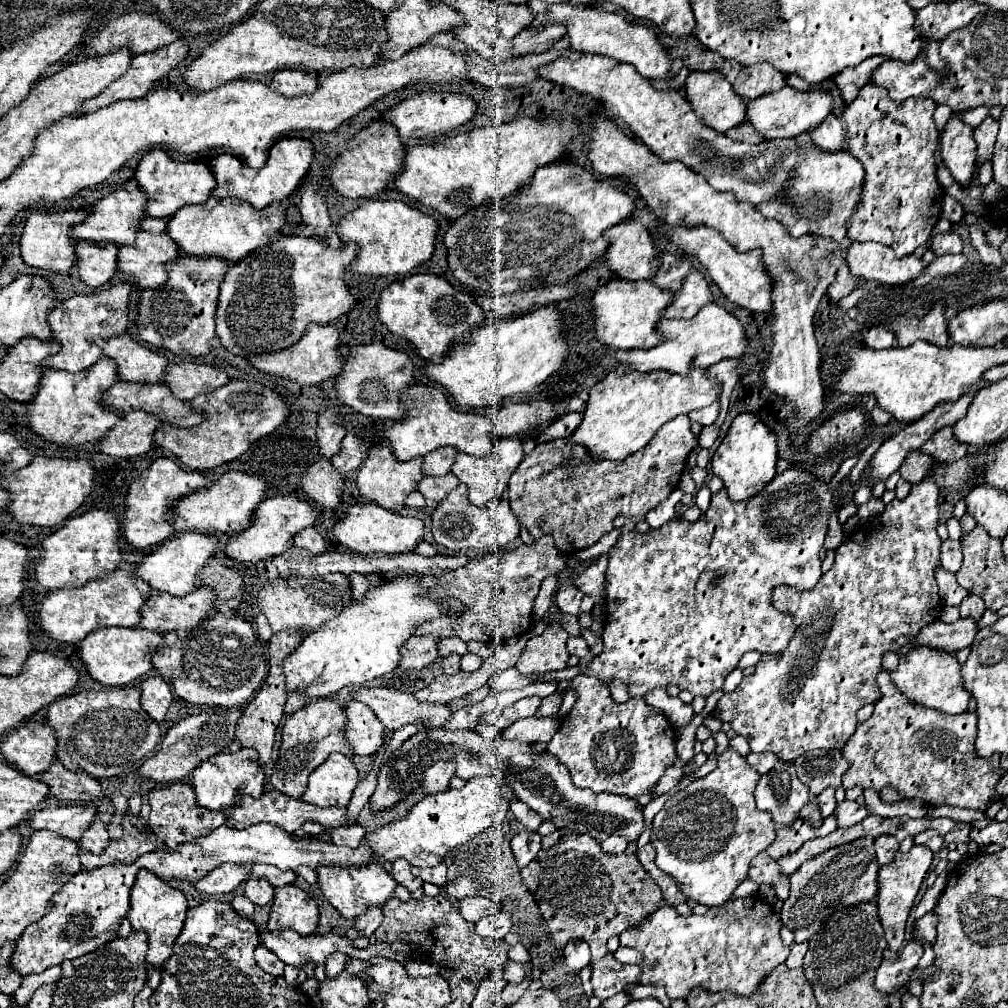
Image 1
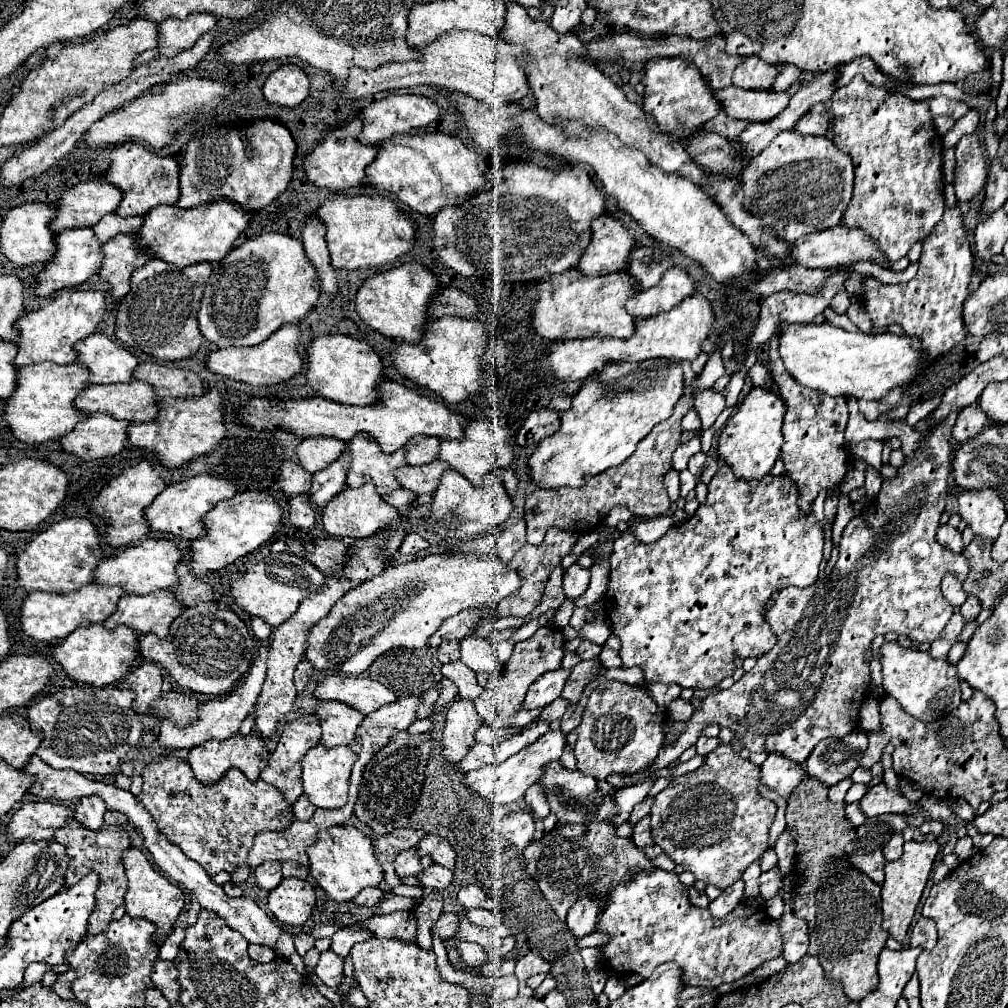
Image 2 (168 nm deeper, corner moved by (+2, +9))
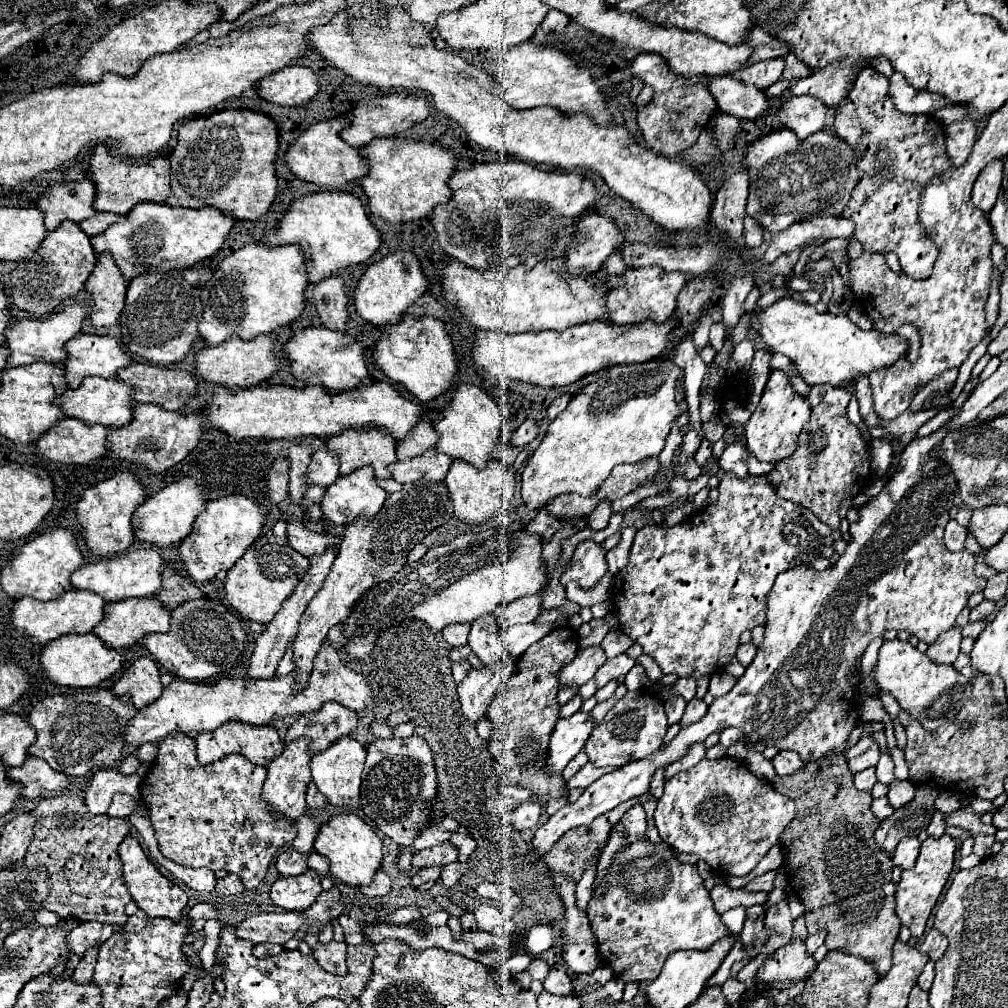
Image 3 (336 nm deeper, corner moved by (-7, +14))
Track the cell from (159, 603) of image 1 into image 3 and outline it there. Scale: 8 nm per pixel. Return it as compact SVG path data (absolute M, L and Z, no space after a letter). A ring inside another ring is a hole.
M156 597L124 599L124 601L108 603L104 619L92 631L110 647L122 649L134 645L146 633L168 633L168 621L170 621L170 609L166 609L162 601L158 601Z

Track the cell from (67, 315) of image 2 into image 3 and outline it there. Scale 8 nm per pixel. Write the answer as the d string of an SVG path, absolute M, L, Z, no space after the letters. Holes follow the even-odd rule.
M72 303L72 305L66 305L64 311L52 313L46 319L20 319L20 321L12 323L6 333L6 345L10 349L8 365L10 367L30 365L40 359L48 361L48 363L64 363L68 359L68 351L64 349L64 345L80 333L88 311L90 311L90 305Z

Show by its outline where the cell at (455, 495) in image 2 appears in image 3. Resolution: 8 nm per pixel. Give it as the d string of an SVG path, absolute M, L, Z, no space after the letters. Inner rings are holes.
M454 459L444 481L450 491L456 517L460 517L460 521L470 523L470 525L482 525L482 523L490 521L500 509L508 507L510 499L514 495L514 483L512 483L512 479L506 481L506 475L508 475L508 469L496 459L490 459L486 469L476 469L474 465L470 465L466 461Z

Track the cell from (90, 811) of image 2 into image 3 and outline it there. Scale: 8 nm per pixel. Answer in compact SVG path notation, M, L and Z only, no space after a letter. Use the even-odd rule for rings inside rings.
M100 769L94 773L86 789L86 807L92 815L104 815L114 793L126 793L140 799L142 779L138 775L120 775L116 769Z

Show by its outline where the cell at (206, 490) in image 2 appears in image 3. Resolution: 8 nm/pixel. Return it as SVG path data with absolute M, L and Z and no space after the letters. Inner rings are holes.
M184 477L176 483L160 489L156 495L148 497L136 509L136 513L132 517L132 527L134 527L136 539L148 541L158 547L166 547L166 545L182 541L192 531L192 523L194 523L196 515L202 511L202 503L206 503L208 499L210 497L208 497L206 489L192 477Z

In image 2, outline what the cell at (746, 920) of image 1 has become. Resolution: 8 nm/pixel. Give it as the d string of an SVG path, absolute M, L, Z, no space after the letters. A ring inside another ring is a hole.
M659 868L651 870L631 870L627 878L613 884L607 906L601 912L601 920L595 928L609 936L609 942L599 950L603 954L605 966L619 974L639 974L649 978L651 972L663 962L677 962L683 968L683 980L687 986L701 986L707 990L717 988L723 982L733 982L753 972L767 960L781 956L783 940L779 934L779 924L769 920L759 904L745 906L739 904L729 916L715 920L709 908L697 908L689 902L689 892L679 881L675 872L665 872Z

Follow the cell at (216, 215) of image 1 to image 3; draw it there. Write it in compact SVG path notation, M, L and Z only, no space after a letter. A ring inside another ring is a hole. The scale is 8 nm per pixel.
M144 201L144 203L136 205L132 209L132 213L128 213L126 217L120 217L120 221L114 223L110 229L92 237L92 245L94 245L96 255L108 251L114 257L116 265L122 269L124 277L130 281L132 277L136 277L140 273L164 273L170 269L186 269L186 267L196 265L202 259L212 257L224 245L234 223L236 223L236 219L232 217L232 213L224 213L224 211L212 209L212 207L188 209L188 207L170 207L166 203Z

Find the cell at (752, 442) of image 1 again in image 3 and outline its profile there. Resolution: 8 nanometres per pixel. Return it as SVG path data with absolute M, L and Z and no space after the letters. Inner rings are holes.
M772 371L770 379L764 387L762 399L752 413L752 417L744 425L744 439L746 449L758 459L758 461L782 461L784 457L790 457L796 451L796 439L802 431L802 425L810 419L810 405L808 401L798 395L792 385L788 383L784 371Z

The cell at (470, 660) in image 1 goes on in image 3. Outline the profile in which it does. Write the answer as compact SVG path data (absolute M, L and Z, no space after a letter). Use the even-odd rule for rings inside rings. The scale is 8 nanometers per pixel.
M492 615L478 617L472 623L468 645L484 665L496 663L496 661L500 661L500 657L504 657L508 653Z

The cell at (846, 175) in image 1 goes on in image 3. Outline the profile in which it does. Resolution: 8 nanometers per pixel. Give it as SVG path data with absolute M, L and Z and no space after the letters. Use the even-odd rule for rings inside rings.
M790 129L772 131L748 147L742 163L750 175L746 213L770 233L780 233L790 223L810 217L838 217L860 181L852 149L828 131L812 133L802 141Z

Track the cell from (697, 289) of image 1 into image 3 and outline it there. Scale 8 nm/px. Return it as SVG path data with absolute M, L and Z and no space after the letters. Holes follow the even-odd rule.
M644 267L642 271L640 269L628 269L624 273L624 285L616 287L608 293L610 321L616 325L642 323L646 319L662 323L676 309L676 299L678 299L678 293L682 291L684 285L686 285L684 273L666 273L660 267Z

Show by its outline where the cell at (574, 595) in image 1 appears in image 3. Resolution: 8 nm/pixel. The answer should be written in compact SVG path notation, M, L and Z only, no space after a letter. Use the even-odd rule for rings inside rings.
M584 541L576 547L572 555L572 567L566 571L560 581L566 585L568 581L576 581L580 589L592 589L608 571L604 551L594 541Z

